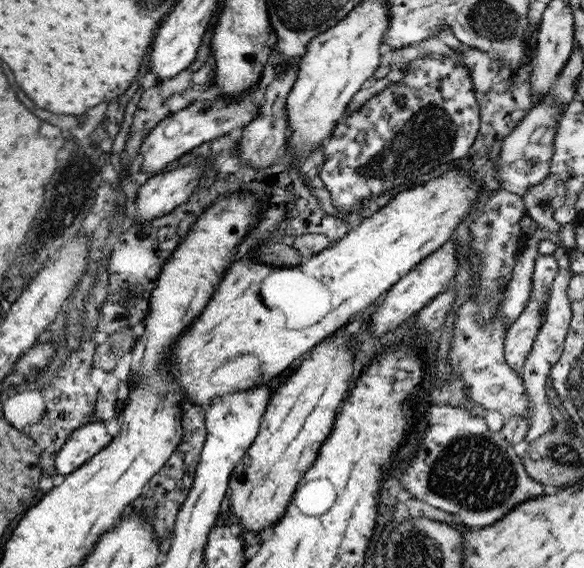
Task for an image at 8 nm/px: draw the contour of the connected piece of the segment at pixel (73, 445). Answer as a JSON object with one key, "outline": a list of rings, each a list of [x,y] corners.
{"outline":[[[92,419],[74,429],[56,455],[56,470],[67,476],[97,456],[111,443],[112,436],[101,421]]]}

